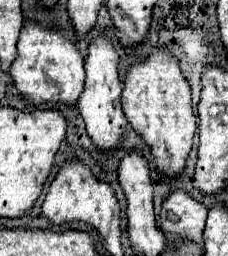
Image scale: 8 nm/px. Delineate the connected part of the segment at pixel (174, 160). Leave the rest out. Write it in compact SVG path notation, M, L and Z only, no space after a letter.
M157 46L145 62L133 64L125 76L121 104L127 122L149 146L157 174L169 180L179 178L185 170L187 156L193 148L197 118L191 108L189 84L183 78L175 56L169 56L163 46Z

